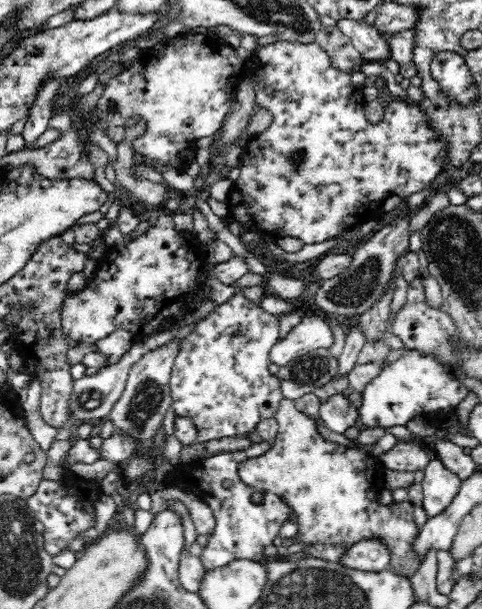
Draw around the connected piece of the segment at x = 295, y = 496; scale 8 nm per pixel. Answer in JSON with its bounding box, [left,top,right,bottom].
[238,400,418,566]

